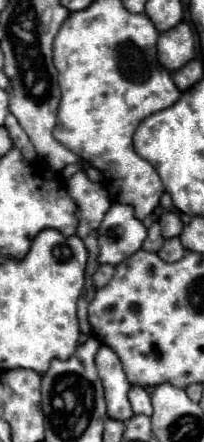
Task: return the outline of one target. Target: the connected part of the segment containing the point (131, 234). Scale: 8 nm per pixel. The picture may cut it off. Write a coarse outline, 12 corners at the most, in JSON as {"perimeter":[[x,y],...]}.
{"perimeter":[[112,203],[100,229],[98,263],[136,253],[146,227],[134,207]]}

